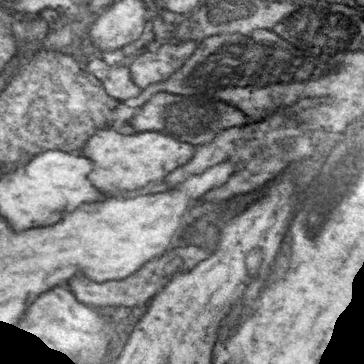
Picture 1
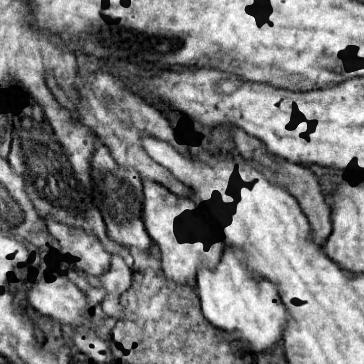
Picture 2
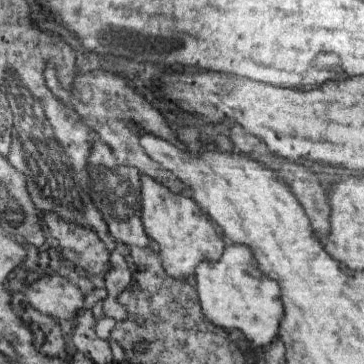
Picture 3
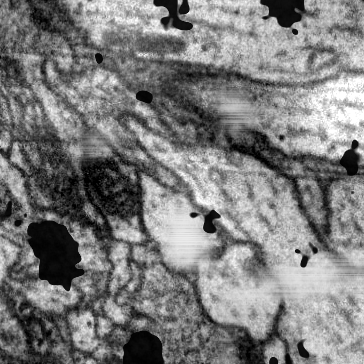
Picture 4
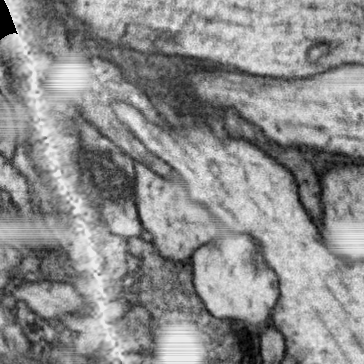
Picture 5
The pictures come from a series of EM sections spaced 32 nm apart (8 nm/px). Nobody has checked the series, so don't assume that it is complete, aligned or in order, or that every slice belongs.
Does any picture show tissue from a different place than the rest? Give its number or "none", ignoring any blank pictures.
none

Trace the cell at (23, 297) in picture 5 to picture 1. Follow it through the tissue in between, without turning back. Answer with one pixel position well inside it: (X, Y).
(122, 23)

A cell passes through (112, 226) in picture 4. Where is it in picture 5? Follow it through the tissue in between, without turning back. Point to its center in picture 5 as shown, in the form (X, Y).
(108, 174)

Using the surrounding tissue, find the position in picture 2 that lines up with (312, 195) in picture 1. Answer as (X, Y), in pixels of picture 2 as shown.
(143, 57)

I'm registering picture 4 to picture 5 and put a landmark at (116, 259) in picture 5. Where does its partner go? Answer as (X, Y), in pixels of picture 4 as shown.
(121, 265)

